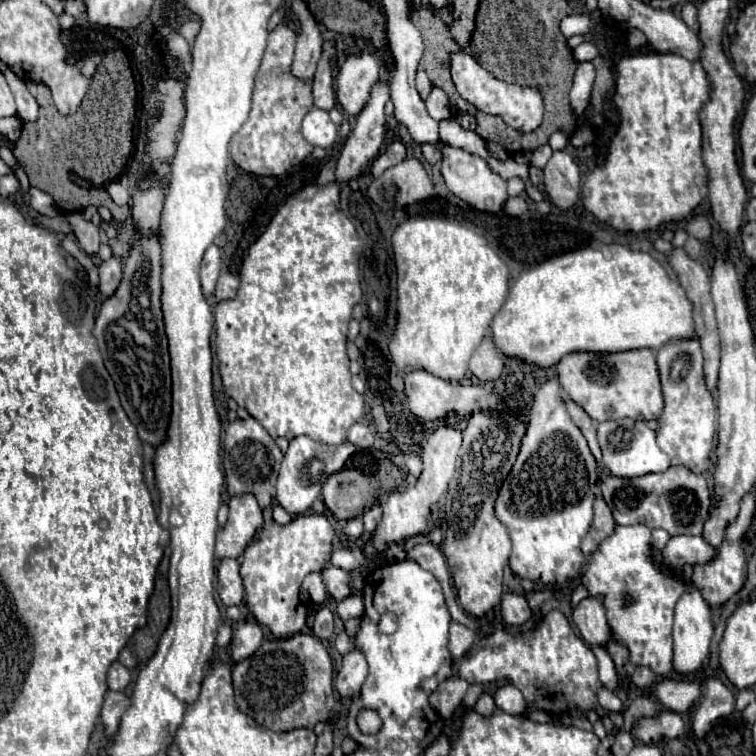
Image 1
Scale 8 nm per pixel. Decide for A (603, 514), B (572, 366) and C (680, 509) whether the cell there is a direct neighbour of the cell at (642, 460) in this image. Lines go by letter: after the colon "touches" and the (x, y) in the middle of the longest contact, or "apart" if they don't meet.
A: apart
B: touches (623, 417)
C: touches (638, 475)

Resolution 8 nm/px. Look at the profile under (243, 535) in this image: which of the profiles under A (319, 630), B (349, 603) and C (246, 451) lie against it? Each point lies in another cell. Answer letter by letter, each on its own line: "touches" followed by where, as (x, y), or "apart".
A: apart
B: apart
C: touches (253, 495)

